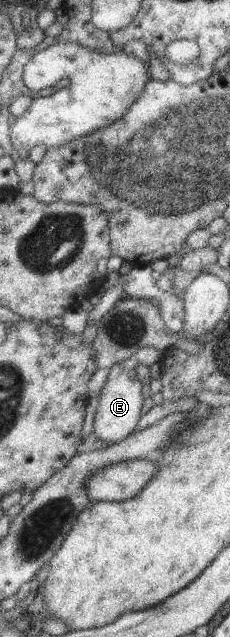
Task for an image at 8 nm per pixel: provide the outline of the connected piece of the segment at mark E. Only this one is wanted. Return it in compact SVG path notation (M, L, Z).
M134 356L127 357L108 368L108 375L102 384L98 395L98 406L93 418L93 433L98 440L105 443L119 442L129 433L134 432L136 422L140 419L140 407L142 407L141 383L136 378L134 368L138 365Z

